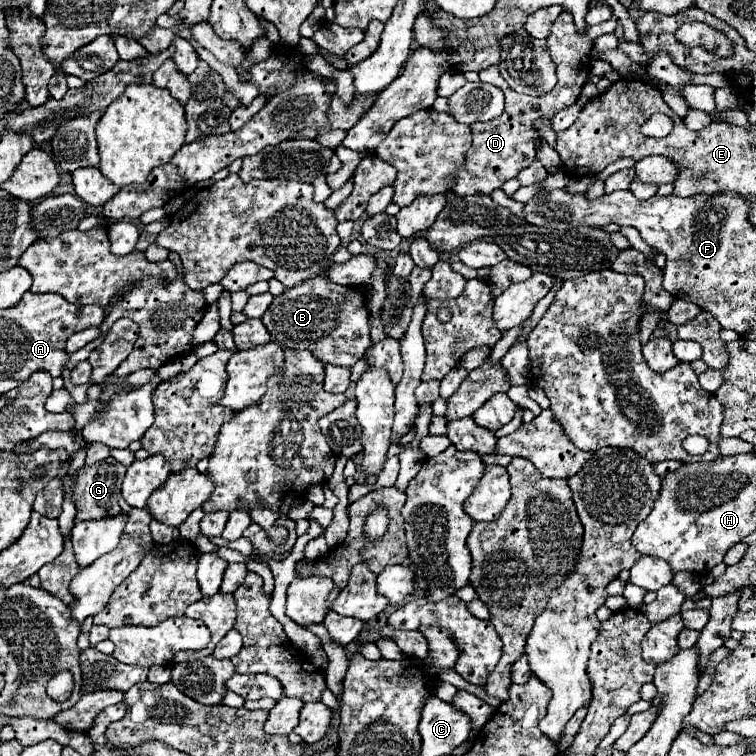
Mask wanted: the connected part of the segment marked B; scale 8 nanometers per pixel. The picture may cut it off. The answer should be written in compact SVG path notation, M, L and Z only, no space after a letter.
M315 275L313 279L277 295L261 321L271 333L271 339L283 345L283 349L307 349L323 363L331 365L353 367L371 345L365 289L335 285L327 275Z

